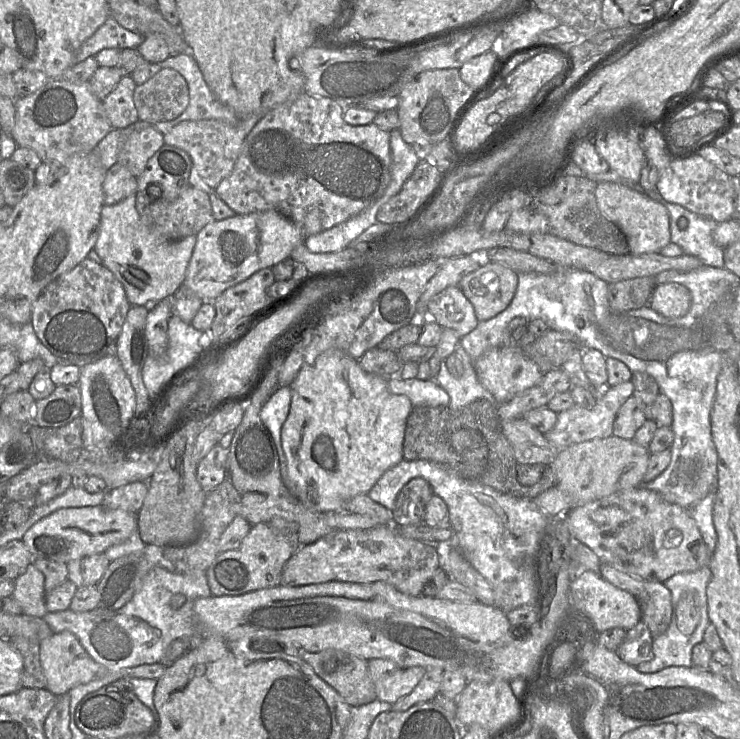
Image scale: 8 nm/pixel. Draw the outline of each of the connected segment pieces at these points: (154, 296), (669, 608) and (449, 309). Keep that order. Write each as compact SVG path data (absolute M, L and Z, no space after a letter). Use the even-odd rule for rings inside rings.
M133 194L117 204L103 206L94 250L121 282L130 305L144 306L175 294L185 279L196 241L196 235L169 241L154 234L141 221Z
M607 563L601 564L600 575L637 599L641 620L647 624L653 637L666 632L673 618L674 606L672 594L663 583L636 578Z
M449 286L433 296L427 304L427 316L443 328L455 330L461 337L474 330L479 322L473 305L459 286Z

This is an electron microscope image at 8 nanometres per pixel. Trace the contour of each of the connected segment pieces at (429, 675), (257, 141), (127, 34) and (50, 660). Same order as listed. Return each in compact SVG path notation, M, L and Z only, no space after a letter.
M429 668L416 685L405 697L392 704L393 711L406 711L412 706L432 701L440 692L444 670L441 668Z
M302 93L261 115L246 137L230 175L214 193L236 214L276 211L296 225L304 237L330 229L370 208L391 180L390 134L371 123L352 126L343 119L345 108L332 99Z
M112 17L101 25L97 31L81 46L76 55L76 62L81 62L90 56L108 48L133 49L143 43L144 36L121 26Z
M69 631L53 633L41 641L40 662L46 678L46 688L56 696L68 693L77 685L101 678L108 672L106 667L87 653L79 639Z

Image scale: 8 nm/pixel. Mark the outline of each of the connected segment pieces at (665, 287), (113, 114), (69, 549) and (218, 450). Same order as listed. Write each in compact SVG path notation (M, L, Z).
M663 283L654 288L649 307L662 316L678 318L689 311L691 302L691 292L687 287L680 283Z
M125 75L113 91L102 100L113 129L126 128L140 120L133 100L136 86L132 75Z
M103 505L60 508L37 521L21 539L35 559L48 559L68 563L84 556L104 553L109 547L126 541L138 530L136 513L123 509L111 509Z
M217 443L198 462L196 477L205 491L215 489L225 479L228 456L229 449L223 448Z

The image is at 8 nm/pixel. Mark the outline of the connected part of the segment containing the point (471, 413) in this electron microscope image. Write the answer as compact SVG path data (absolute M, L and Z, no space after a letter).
M479 399L456 410L429 404L413 406L405 429L404 459L428 460L464 481L489 486L516 498L535 499L556 486L555 474L550 466L545 466L536 484L523 486L518 482L518 463L502 433L498 406L493 399Z

